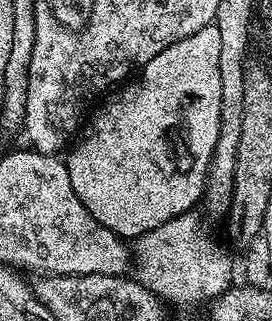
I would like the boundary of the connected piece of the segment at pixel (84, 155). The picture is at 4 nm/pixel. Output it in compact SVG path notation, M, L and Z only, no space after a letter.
M214 25L202 27L197 33L161 49L161 53L157 53L157 57L153 57L153 61L146 63L136 75L139 76L135 80L132 78L130 82L120 86L114 94L107 97L112 97L112 99L104 98L102 100L104 103L100 102L94 108L95 116L93 116L93 111L78 136L79 144L75 148L73 148L74 146L70 148L71 156L66 156L65 159L69 181L73 181L73 193L77 193L77 197L81 197L81 205L85 205L85 209L89 209L89 213L93 213L97 222L105 225L105 229L109 229L115 235L122 235L127 241L138 240L139 236L157 229L159 225L165 225L179 215L188 214L192 210L191 206L198 199L200 202L204 198L207 190L207 170L211 164L213 153L217 149L217 137L221 129L221 33L217 33Z

